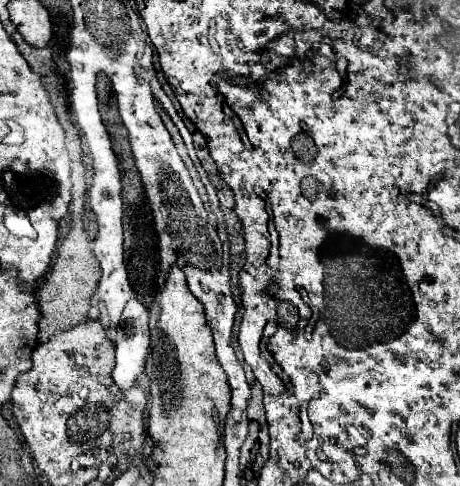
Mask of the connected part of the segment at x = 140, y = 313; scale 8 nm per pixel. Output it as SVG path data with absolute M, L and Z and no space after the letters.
M131 298L115 330L117 364L113 380L119 388L129 390L143 374L145 356L149 350L149 312L139 298Z

